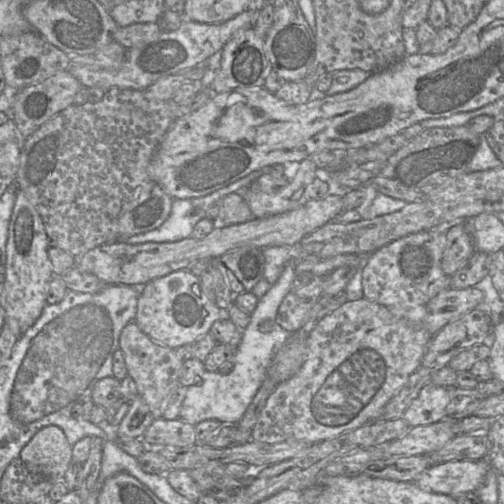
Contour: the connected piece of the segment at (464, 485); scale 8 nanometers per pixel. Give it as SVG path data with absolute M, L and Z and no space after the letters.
M488 459L449 461L428 467L414 483L423 490L453 497L476 491L490 468Z

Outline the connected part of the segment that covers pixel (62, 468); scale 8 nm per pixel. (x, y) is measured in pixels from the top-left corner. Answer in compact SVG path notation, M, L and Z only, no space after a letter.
M47 426L21 450L20 458L32 474L56 482L63 480L72 461L72 446L61 428Z

